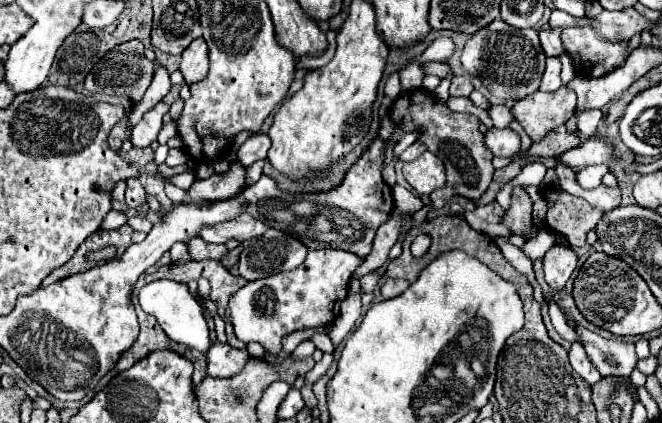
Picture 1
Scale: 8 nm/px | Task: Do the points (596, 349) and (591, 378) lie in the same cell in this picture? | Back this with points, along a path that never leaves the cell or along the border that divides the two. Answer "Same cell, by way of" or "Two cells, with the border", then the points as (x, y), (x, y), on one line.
Two cells, with the border (577, 342), (581, 343), (581, 345), (585, 348), (589, 361), (593, 363), (593, 365), (597, 368), (597, 371), (602, 376)

